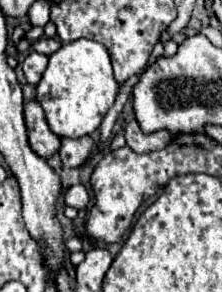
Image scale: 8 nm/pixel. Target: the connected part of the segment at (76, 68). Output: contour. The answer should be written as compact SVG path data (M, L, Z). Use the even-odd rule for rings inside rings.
M89 38L63 44L49 56L49 66L37 84L37 102L45 110L45 118L57 136L81 138L95 132L117 98L119 84L113 78L109 50Z

